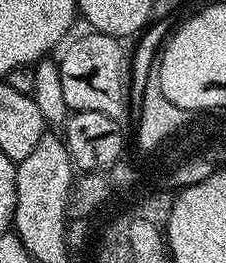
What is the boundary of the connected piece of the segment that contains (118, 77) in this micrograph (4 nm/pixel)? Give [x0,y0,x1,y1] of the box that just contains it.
[59,33,125,117]

